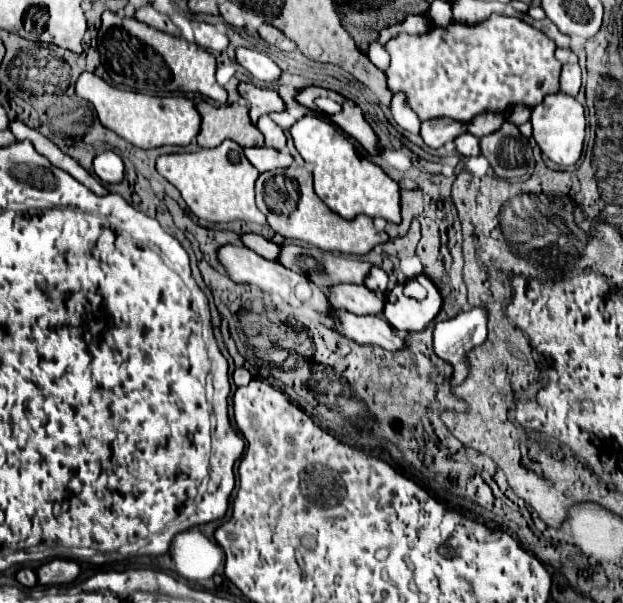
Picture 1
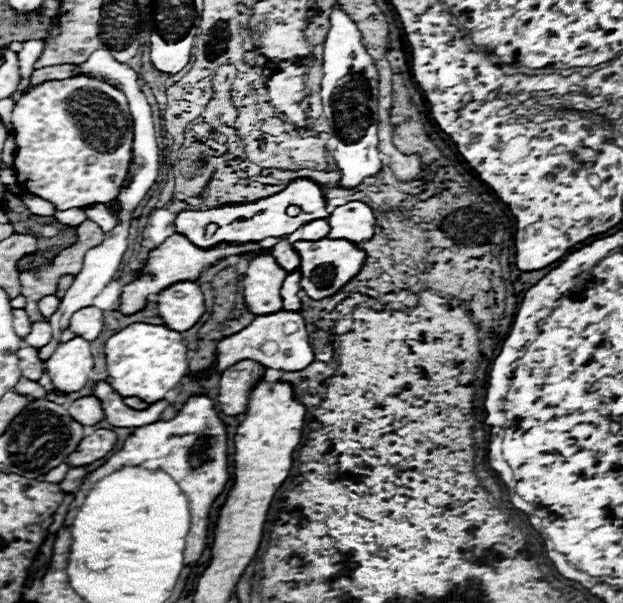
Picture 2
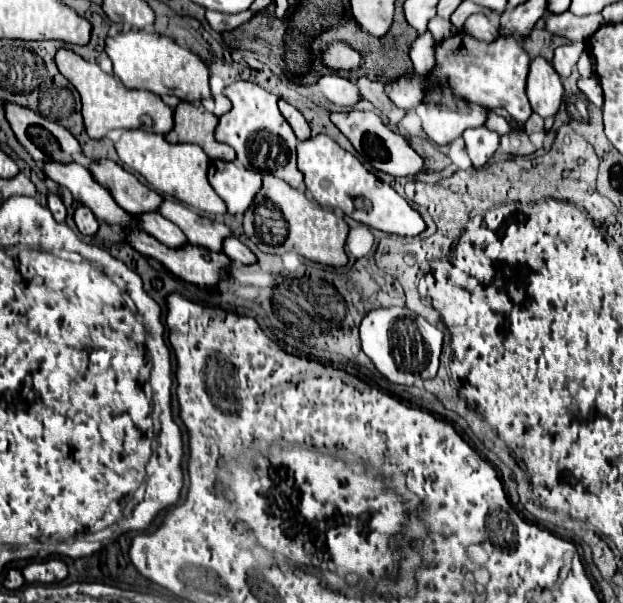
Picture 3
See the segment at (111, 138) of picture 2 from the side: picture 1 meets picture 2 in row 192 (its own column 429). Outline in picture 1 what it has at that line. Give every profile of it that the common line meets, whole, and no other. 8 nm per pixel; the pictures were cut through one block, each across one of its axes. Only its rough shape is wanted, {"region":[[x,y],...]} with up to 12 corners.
{"region":[[518,18],[386,48],[420,120],[470,122],[558,92],[554,40]]}

